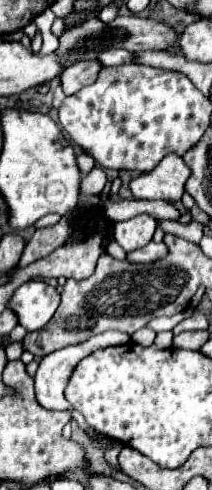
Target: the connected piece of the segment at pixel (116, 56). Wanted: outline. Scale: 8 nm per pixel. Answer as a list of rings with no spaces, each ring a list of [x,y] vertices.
[[[108,48],[104,52],[98,54],[98,62],[102,66],[120,66],[120,64],[130,64],[132,62],[132,54],[126,50],[116,50],[116,48]]]

